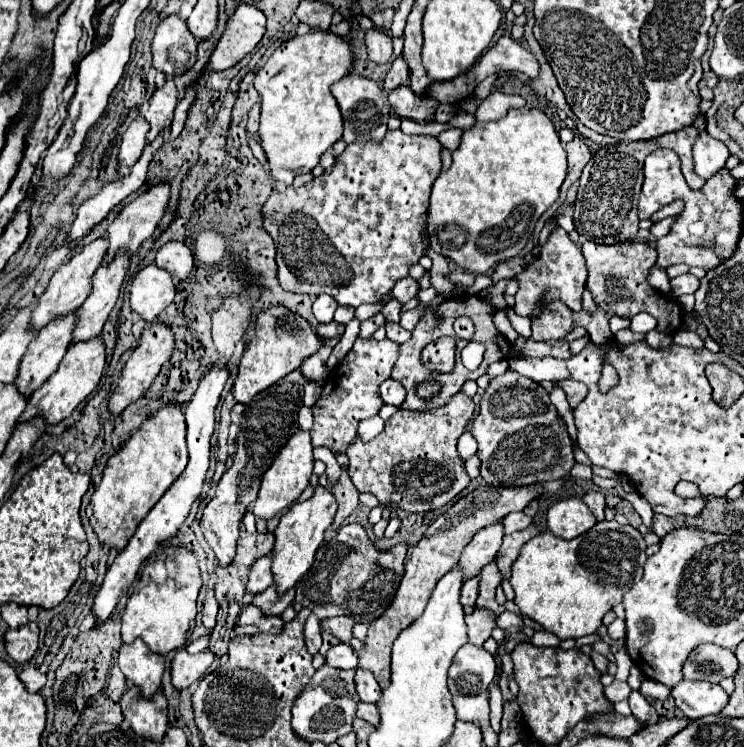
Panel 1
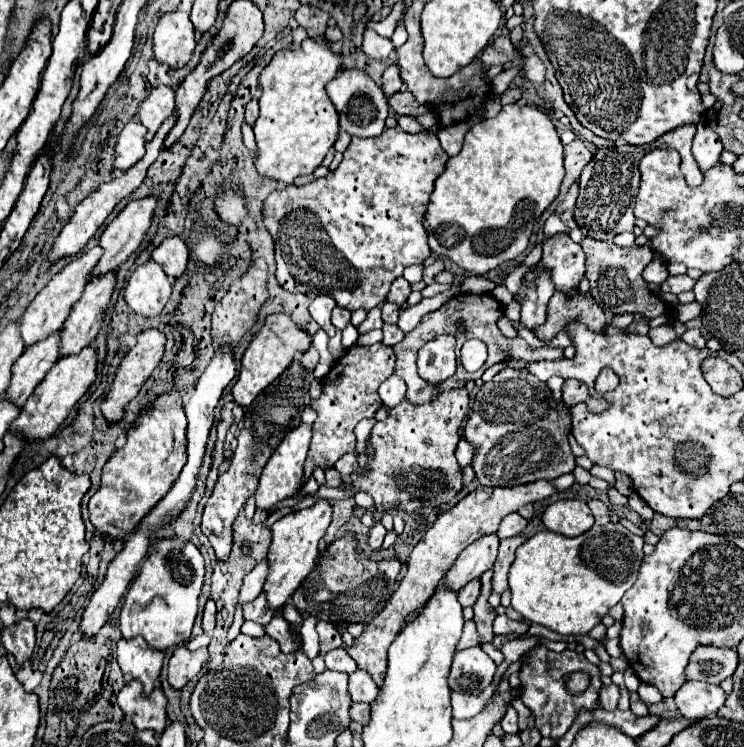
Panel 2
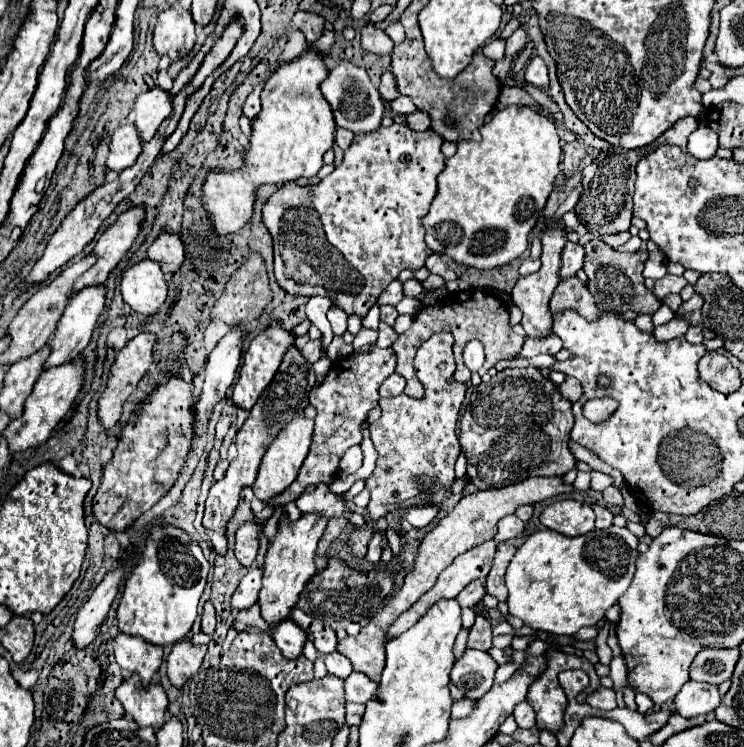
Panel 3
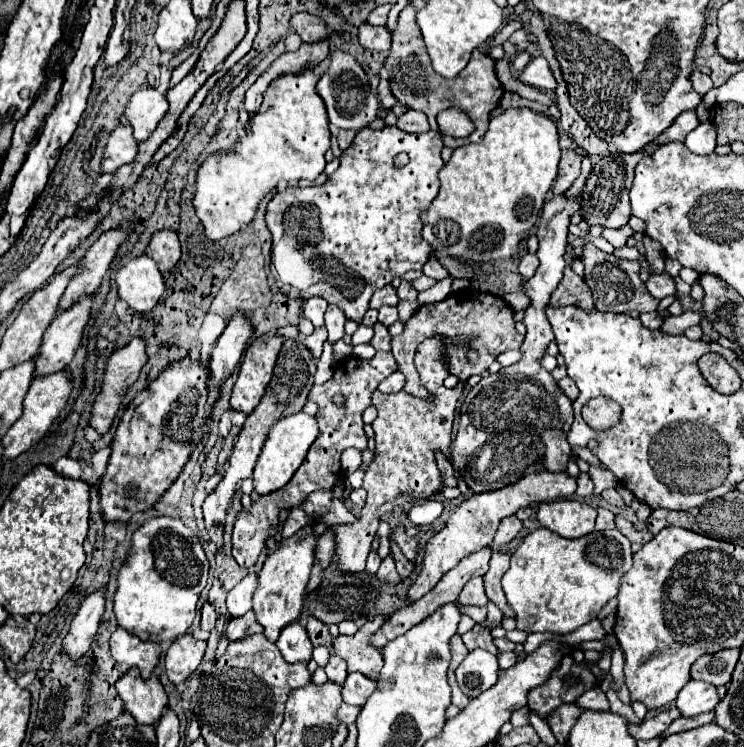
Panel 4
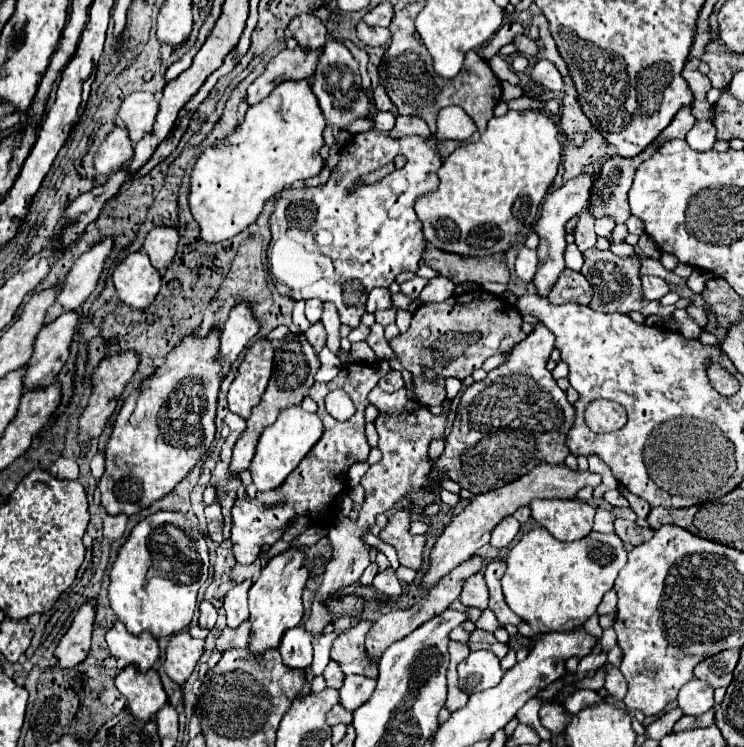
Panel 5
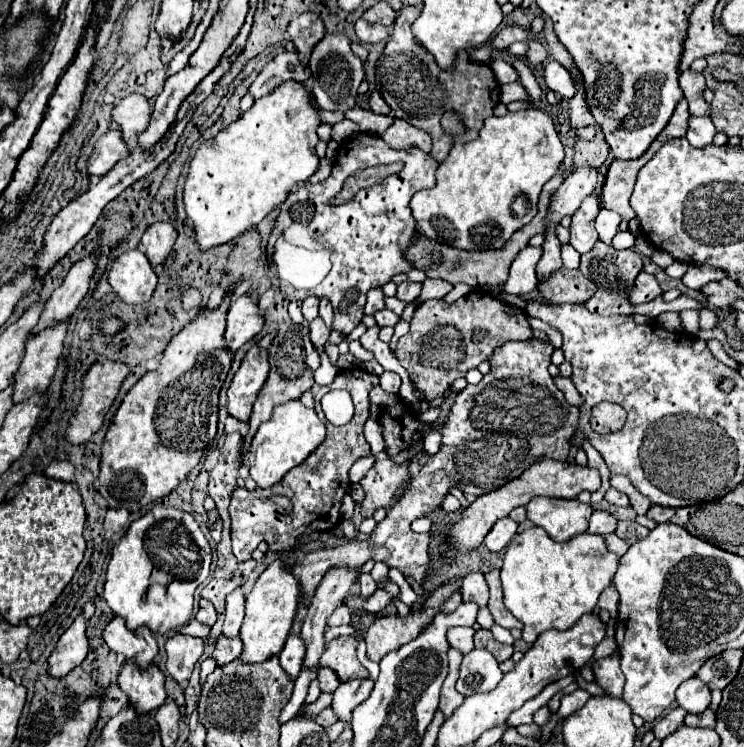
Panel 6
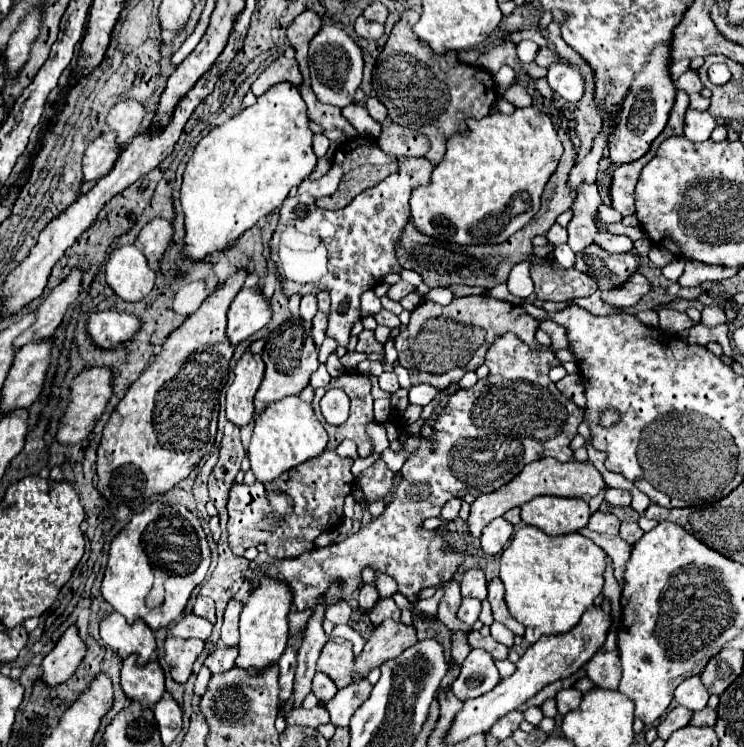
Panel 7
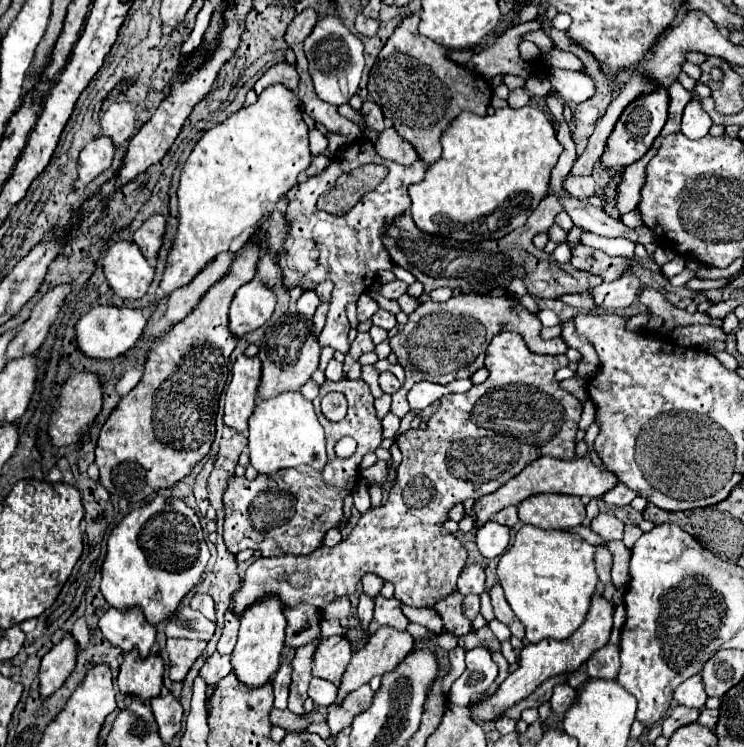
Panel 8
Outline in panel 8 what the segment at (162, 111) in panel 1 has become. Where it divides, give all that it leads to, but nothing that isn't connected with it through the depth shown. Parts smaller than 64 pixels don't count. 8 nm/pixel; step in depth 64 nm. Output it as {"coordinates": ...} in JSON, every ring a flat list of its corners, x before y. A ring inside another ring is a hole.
{"coordinates":[[116,102,104,112,104,116,100,120,100,126,102,126,102,132,112,138,114,146,122,146,136,134,136,108,128,102]]}

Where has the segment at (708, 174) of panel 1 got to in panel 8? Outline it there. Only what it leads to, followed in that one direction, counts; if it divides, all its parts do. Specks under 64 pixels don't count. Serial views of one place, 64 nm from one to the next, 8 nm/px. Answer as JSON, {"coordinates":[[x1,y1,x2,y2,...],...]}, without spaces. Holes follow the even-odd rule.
{"coordinates":[[690,100,682,116,682,134,688,136,690,140,698,140,708,134,710,126,712,126,712,120,708,112,704,112,696,100]]}

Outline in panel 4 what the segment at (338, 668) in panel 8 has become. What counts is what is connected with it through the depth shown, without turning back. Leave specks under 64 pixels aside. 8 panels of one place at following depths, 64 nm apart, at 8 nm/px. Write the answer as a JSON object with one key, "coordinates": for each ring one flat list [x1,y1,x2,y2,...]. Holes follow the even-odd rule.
{"coordinates":[[378,614,368,620,354,636,338,636,334,640,334,652,346,660,348,672,362,672,364,676,378,680,380,668,384,664,382,650,370,644,372,634,388,620,390,614]]}

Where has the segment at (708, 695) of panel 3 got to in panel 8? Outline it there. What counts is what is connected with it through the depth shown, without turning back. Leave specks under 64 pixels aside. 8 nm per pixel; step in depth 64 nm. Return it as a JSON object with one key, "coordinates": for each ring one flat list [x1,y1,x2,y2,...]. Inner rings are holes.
{"coordinates":[[694,674,692,678,684,680,676,690,674,690,674,700,682,706,688,708,704,708,706,704,706,692,704,692,704,684,702,684,702,676]]}

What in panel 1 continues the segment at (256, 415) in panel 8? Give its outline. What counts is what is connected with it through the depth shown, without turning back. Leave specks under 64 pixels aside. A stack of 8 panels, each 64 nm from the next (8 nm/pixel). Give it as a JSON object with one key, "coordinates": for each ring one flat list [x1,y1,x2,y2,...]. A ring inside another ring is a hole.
{"coordinates":[[298,430,288,444,278,452,276,460,272,462,272,466,268,468,268,472,262,476,262,484,260,484,260,492,258,498,254,502,254,516,262,518,262,520,272,520,280,510,292,506,300,494,306,490,310,476,314,470,314,456,312,456,312,444,310,444,310,432]]}

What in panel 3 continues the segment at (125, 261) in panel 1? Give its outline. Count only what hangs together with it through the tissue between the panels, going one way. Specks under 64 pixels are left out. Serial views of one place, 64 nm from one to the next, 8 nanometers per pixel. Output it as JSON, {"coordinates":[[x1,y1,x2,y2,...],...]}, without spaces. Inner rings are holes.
{"coordinates":[[94,284,94,286,88,286,88,288,82,288,68,304,68,308,64,310,64,316,60,318,60,324,56,328,56,334,52,336,50,340,50,346,52,346,52,354,46,362,46,368,50,366,58,366,58,364,64,364,72,358,76,358,90,342,92,338,92,332,98,324,98,318,100,314,104,312,104,304,106,304,106,284]]}

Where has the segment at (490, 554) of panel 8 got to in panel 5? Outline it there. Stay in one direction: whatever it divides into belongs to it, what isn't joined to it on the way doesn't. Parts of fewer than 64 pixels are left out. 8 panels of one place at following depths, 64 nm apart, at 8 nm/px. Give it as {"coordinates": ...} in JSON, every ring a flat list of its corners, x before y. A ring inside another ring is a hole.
{"coordinates":[[508,516,508,518,504,518,504,520,496,526,496,530,492,532,490,544,496,546,496,548,508,546,508,544,514,540,514,536,518,534,518,530,520,530,520,522,518,522,514,516]]}

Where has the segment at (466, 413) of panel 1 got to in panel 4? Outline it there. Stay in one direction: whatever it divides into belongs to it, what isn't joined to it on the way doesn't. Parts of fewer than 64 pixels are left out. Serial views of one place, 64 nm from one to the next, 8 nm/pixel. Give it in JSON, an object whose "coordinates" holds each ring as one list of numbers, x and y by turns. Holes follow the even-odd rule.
{"coordinates":[[432,336,418,346,418,352,414,356,420,382,424,382,426,390,430,392,430,398,422,400,406,392,374,392,374,406,378,408,378,418,376,422,372,422,376,438,376,458,370,464,370,470,364,474,364,488,368,492,368,498,358,522,338,524,334,530,338,564,344,572,364,570,368,552,372,548,374,532,386,512,390,512,394,506,414,504,424,498,432,500,432,496,436,496,444,488,444,478,436,464,436,452,442,450,446,460,450,460,452,456,452,422,456,404,464,390,464,384,456,384,454,388,444,386,444,380,450,374,450,364,446,360,446,344,446,336]]}

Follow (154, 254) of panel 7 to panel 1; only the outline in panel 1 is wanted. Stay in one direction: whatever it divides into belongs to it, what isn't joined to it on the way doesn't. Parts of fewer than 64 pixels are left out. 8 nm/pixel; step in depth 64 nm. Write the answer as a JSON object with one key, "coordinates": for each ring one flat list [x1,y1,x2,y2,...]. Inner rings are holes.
{"coordinates":[[168,242,156,254,156,266,168,270,174,280,184,280,194,268,194,256,182,242]]}

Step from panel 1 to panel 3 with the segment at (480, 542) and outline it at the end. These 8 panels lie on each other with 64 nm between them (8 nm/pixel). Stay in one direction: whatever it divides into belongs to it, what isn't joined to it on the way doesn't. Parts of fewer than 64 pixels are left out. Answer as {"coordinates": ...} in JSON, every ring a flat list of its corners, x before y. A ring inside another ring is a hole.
{"coordinates":[[488,540,488,542,484,542,484,544,478,544,478,546,470,548,470,550,466,550,464,554,460,554,460,556,448,566,448,570,446,570,444,574,440,574,436,586,434,586,432,590,428,590,428,592,426,592,426,594,424,594,424,596,422,596,422,598,408,610,408,612,404,612,404,614,390,626,390,630,388,630,388,638,400,636,404,630,408,630,410,626,414,626,414,624,418,622,418,618,424,616,426,610,428,610,436,600,440,600,440,598,456,598,456,596,460,594,460,590,464,590,464,586,466,586,470,580,476,580,476,578,484,580,484,578,488,576,490,568,492,568,494,552,496,552,496,542,494,542,494,540]]}

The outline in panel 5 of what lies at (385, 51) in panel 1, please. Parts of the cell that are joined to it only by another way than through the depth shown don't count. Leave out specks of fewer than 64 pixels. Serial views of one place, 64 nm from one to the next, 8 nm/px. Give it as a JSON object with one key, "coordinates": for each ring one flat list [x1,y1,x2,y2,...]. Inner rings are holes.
{"coordinates":[[360,22,356,26,356,30,358,30,358,40,364,46,382,46,382,48,386,48,388,42,390,42,390,30,388,28,372,28,366,22]]}

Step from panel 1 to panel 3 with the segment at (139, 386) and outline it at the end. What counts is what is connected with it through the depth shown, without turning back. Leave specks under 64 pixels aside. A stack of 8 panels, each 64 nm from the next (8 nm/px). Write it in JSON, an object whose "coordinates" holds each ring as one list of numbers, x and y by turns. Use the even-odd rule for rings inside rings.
{"coordinates":[[142,332,138,334,126,348,122,348,116,356,116,362,112,364,112,370,110,370,110,378,108,378,108,386,104,390,104,394,100,396,98,400,98,418,102,422,104,428,112,428,118,424,120,420,120,410,122,410,122,404,128,400,128,396,136,390,140,378,148,372,148,368,152,366,154,362,154,346,156,346,156,336,150,334,150,332]]}

